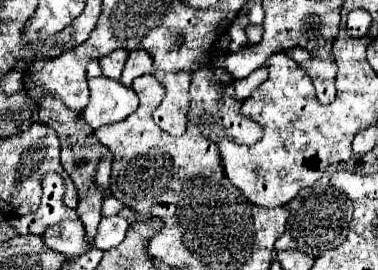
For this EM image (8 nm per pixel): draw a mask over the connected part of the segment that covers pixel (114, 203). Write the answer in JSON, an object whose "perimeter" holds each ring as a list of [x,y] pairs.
{"perimeter":[[[109,195],[107,199],[103,199],[103,217],[113,217],[113,215],[117,215],[121,209],[123,209],[125,205],[121,205],[113,195]]]}

